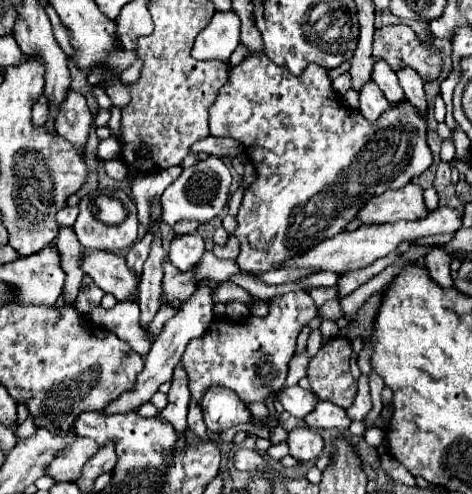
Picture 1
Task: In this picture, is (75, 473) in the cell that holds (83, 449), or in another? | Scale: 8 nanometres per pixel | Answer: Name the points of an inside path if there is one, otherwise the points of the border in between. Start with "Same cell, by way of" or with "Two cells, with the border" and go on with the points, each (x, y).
Same cell, by way of (79, 461)

